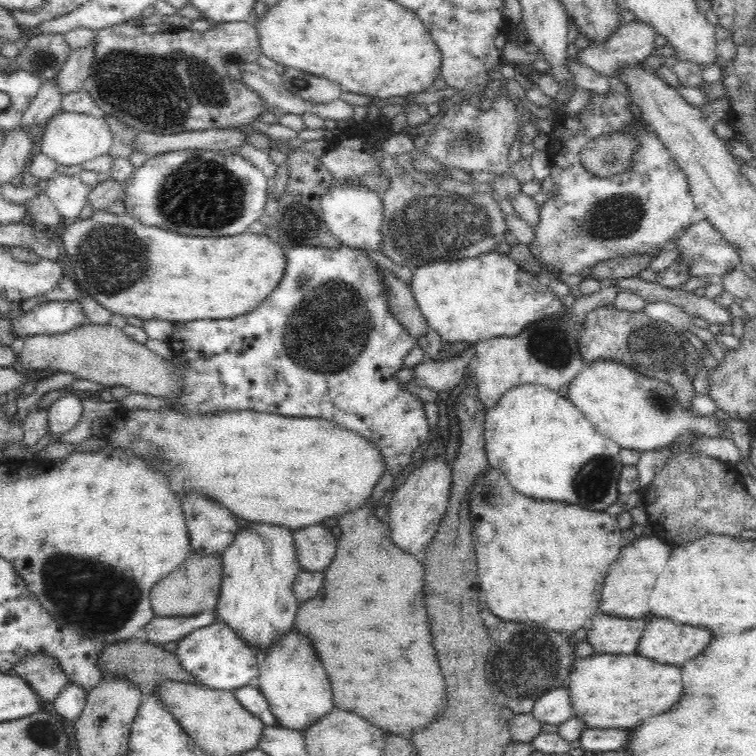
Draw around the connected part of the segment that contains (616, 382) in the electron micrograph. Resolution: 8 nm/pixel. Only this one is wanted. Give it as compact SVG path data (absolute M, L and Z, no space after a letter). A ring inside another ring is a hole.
M600 358L600 360L587 363L586 368L582 369L568 384L567 397L574 407L584 413L587 420L600 434L612 439L621 448L638 450L641 453L669 446L680 435L688 432L718 438L725 428L724 422L713 414L695 415L692 410L684 408L684 405L680 404L677 399L675 388L668 382L644 376L627 364L609 358Z

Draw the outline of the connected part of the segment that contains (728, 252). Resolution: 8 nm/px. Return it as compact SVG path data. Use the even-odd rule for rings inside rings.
M700 220L684 228L683 232L675 239L675 248L678 256L674 263L686 263L689 276L696 279L706 279L708 287L710 284L721 281L729 272L740 267L740 257L737 249L726 240L721 232L718 232L710 222Z

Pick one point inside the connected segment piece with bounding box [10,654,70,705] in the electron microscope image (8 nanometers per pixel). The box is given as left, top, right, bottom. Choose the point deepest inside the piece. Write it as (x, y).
(44, 675)

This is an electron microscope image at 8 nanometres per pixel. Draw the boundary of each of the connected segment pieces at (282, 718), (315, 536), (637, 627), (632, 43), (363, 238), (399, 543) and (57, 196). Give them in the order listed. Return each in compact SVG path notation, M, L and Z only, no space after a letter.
M288 632L284 640L276 640L268 654L263 656L259 668L259 690L268 701L277 726L300 733L306 732L334 708L328 676L308 640L298 632Z
M321 523L294 529L292 532L296 560L308 572L325 571L337 551L337 538Z
M596 614L590 621L592 622L592 627L588 630L586 641L594 647L594 653L604 655L636 653L637 645L647 625L647 620L644 622L644 618L626 620L626 618L618 618L618 616L606 616L606 614Z
M631 21L616 28L604 42L590 42L583 49L578 50L575 58L579 64L603 76L609 78L619 76L624 67L636 65L650 55L654 49L654 38L656 38L654 27L640 21Z
M332 188L321 196L323 222L342 245L378 251L382 235L382 204L379 193L367 188Z
M438 457L425 460L410 473L403 484L397 486L388 504L387 527L392 545L414 556L418 556L419 552L426 548L448 508L451 480L449 463Z
M56 175L49 180L45 193L56 206L62 221L74 222L80 217L80 212L87 202L88 193L94 186L86 186L79 176Z

